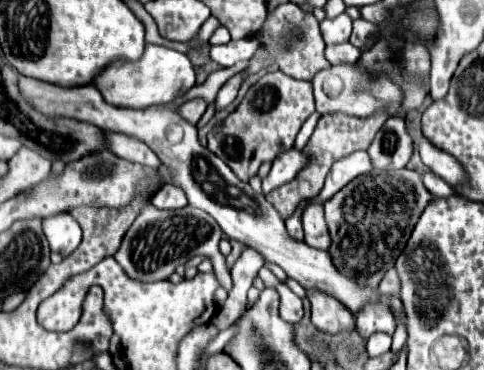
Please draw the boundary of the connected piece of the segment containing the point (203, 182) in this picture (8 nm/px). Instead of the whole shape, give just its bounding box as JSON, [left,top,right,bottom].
[18,65,378,313]

